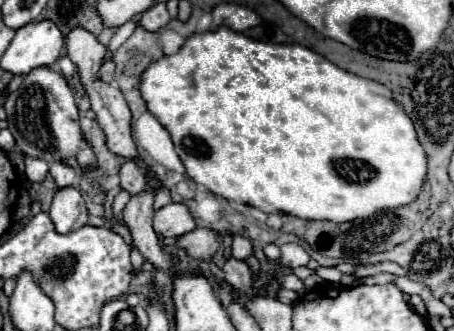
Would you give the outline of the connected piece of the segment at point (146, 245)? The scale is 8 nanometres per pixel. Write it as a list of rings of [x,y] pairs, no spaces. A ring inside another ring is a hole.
[[[151,190],[133,196],[123,210],[123,218],[125,218],[127,226],[131,228],[133,244],[143,254],[143,258],[147,262],[151,262],[155,268],[169,270],[173,266],[173,262],[159,246],[157,234],[153,232],[153,214],[155,214],[153,196],[155,196],[155,192],[151,192]]]

